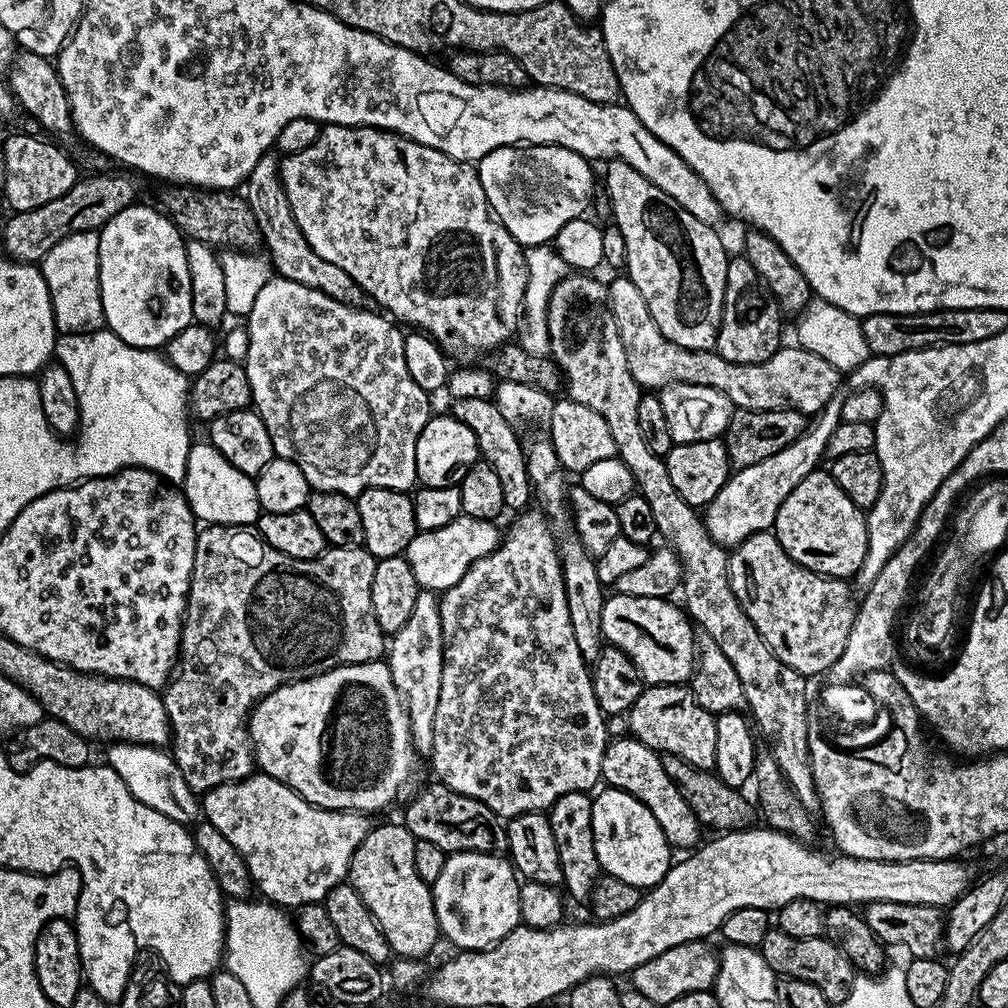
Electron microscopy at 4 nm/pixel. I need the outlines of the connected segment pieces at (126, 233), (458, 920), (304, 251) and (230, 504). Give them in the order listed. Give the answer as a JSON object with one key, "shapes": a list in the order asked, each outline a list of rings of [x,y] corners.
{"shapes":[[[[137,202],[128,208],[123,208],[114,218],[110,218],[98,232],[100,241],[98,242],[98,262],[100,263],[100,293],[102,294],[102,310],[104,311],[104,322],[107,331],[113,332],[122,342],[126,342],[135,348],[150,348],[153,350],[163,349],[174,334],[181,332],[187,324],[193,323],[192,319],[192,287],[190,286],[190,270],[188,269],[189,249],[184,249],[186,245],[185,237],[173,226],[172,221],[159,207],[151,208],[148,204]]],[[[496,852],[451,853],[446,866],[442,866],[442,874],[438,874],[438,878],[430,886],[441,937],[445,941],[448,939],[456,950],[476,952],[479,948],[491,948],[521,923],[518,906],[520,886],[518,873],[507,855]]],[[[269,154],[258,158],[258,166],[254,166],[254,170],[250,170],[248,175],[246,181],[247,188],[246,199],[248,205],[250,210],[254,210],[254,218],[258,218],[260,238],[263,247],[265,249],[268,247],[266,256],[277,277],[289,280],[290,282],[298,282],[302,286],[317,288],[320,292],[324,292],[330,298],[334,298],[343,304],[352,304],[359,301],[356,299],[361,299],[362,293],[360,287],[354,282],[354,278],[350,278],[350,274],[346,274],[346,270],[342,270],[342,266],[334,266],[330,262],[318,258],[318,254],[314,254],[314,250],[306,242],[302,230],[296,225],[296,219],[292,217],[288,199],[284,197],[284,187],[280,181],[280,160],[275,155]]],[[[210,442],[193,443],[190,454],[187,456],[187,470],[182,491],[196,518],[207,525],[251,527],[259,521],[262,514],[255,479],[242,474]]]]}

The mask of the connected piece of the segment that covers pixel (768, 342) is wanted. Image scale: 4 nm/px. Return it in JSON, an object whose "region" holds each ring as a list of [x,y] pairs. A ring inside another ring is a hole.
{"region":[[[742,254],[733,255],[726,266],[726,290],[714,351],[722,358],[726,358],[726,362],[739,364],[766,362],[782,347],[780,319],[782,319],[780,307],[762,287],[754,266],[750,266],[750,262]]]}

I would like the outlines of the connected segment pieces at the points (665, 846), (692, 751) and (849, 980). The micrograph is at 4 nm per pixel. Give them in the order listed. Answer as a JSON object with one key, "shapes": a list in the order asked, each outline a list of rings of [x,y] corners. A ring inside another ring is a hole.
{"shapes":[[[[605,787],[603,791],[592,802],[594,850],[601,869],[607,875],[622,878],[622,882],[630,882],[635,888],[653,888],[667,874],[674,860],[673,849],[662,834],[662,826],[654,822],[654,814],[650,814],[638,798],[617,788]]],[[[658,684],[648,686],[641,691],[640,697],[634,701],[626,713],[628,728],[635,739],[641,740],[655,752],[666,756],[677,756],[693,764],[695,768],[715,769],[716,755],[714,742],[716,741],[716,716],[708,712],[694,698],[694,694],[687,687],[678,684]]],[[[772,926],[769,927],[766,938],[762,938],[758,950],[762,958],[766,958],[766,966],[770,966],[770,970],[775,972],[777,977],[801,980],[818,986],[818,990],[822,990],[822,994],[832,1006],[845,1002],[858,975],[858,969],[852,965],[850,958],[846,958],[840,947],[825,935],[794,938],[783,932],[779,926]]]]}

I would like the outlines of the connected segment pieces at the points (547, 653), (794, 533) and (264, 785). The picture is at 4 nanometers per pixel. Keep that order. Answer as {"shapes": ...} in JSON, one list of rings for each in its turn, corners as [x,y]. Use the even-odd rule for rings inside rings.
{"shapes":[[[[524,510],[508,532],[503,533],[501,542],[493,552],[478,558],[458,578],[454,586],[443,589],[440,601],[441,636],[444,639],[444,665],[442,680],[438,690],[438,704],[434,710],[434,726],[430,733],[432,739],[432,772],[439,783],[458,794],[466,794],[494,810],[501,818],[521,816],[527,812],[544,812],[551,809],[562,794],[575,792],[591,793],[592,787],[601,783],[602,758],[608,749],[610,735],[604,711],[598,706],[589,665],[578,650],[578,642],[574,642],[574,626],[570,626],[570,606],[566,606],[566,590],[564,589],[564,571],[560,565],[558,541],[552,534],[548,517],[539,510]]],[[[831,471],[806,472],[802,482],[782,502],[774,525],[776,537],[796,564],[820,576],[852,578],[866,562],[868,521],[865,513],[834,482]]],[[[253,774],[245,780],[235,780],[233,784],[223,784],[203,793],[202,816],[221,832],[234,850],[238,850],[255,891],[260,891],[265,901],[288,910],[298,909],[303,904],[319,904],[334,886],[345,883],[354,850],[358,850],[362,838],[366,838],[374,826],[365,813],[319,808],[303,800],[292,788],[263,774]]]]}

